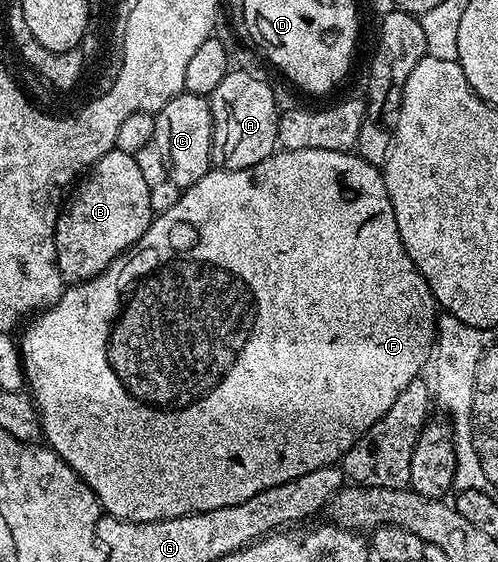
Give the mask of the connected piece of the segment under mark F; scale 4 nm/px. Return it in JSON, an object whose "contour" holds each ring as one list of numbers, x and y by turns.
{"contour":[[286,149,286,150,283,150,283,151,277,151,277,152,275,152,275,153,273,153,273,154,272,154,272,156,271,156,271,157,267,157,267,158,266,158,266,159,262,159,262,163,254,163,254,167,246,167,246,168,245,168,245,169,217,169,217,168,213,168,213,169,212,169,212,170,211,170,211,171,209,171,209,173,207,173,207,174,206,174,206,175,205,175,205,176,204,176,204,177,203,177,203,178,202,178,202,179,198,179,198,183,194,183,194,184,193,184,193,185,191,185,191,186,190,186,190,187,189,187,189,189,185,189,185,190,183,190,183,192,181,192,181,194,180,194,180,198,179,198,179,199,178,199,178,203,176,203,176,204,174,204,174,207,171,207,171,209,170,209,170,210,168,210,168,211,166,211,166,212,165,212,165,213,158,213,158,214,155,214,155,216,153,216,153,219,152,219,152,222,151,222,151,223,150,223,150,227,149,227,149,228,148,228,148,230,147,230,147,231,146,231,146,235,142,235,142,239,141,239,141,240,140,240,140,242,139,242,139,243,137,243,137,244,136,244,136,245,133,245,133,246,132,246,132,248,131,248,131,250,130,250,130,252,129,252,129,253,128,253,128,254,127,254,127,256,125,256,125,257,124,257,124,258,123,258,123,259,120,259,120,260,115,260,115,261,111,261,111,263,110,263,110,264,109,264,109,265,108,265,108,266,107,266,107,267,106,267,106,271,102,271,102,272,101,272,101,273,99,273,99,275,97,275,97,276,96,276,96,277,91,277,91,279,89,279,89,281,81,281,81,282,79,282,79,283,72,283,72,284,69,284,69,285,68,285,68,286,67,286,67,288,65,288,65,290,64,290,64,294,62,294,62,295,61,295,61,296,60,296,60,298,58,298,58,299,57,299,57,300,56,300,56,301,55,301,55,303,53,303,53,304,52,304,52,308,50,308,50,309,46,309,46,310,43,310,43,311,40,311,40,312,37,312,37,313,36,313,36,314,35,314,35,316,33,316,33,317,32,317,32,318,31,318,31,320,29,320,29,321,28,321,28,322,27,322,27,324,25,324,25,325,24,325,24,326,23,326,23,329,24,329,24,328,25,328,25,329,24,329,24,338,23,338,23,337,22,337,22,336,21,336,21,337,20,337,20,338,19,338,19,341,18,341,18,344,19,344,19,346,20,346,20,356,21,356,21,357,22,357,22,358,23,358,23,360,24,360,24,376,25,376,25,378,26,378,26,385,27,385,27,388,28,388,28,389,29,389,29,390,30,390,30,393,31,393,31,396,32,396,32,397,33,397,33,398,34,398,34,400,35,400,35,403,36,403,36,408,37,408,37,410,38,410,38,412,39,412,39,415,40,415,40,427,41,427,41,430,42,430,42,437,43,437,43,440,45,440,45,439,46,439,46,440,48,440,48,441,45,441,45,442,46,442,46,445,47,445,47,448,49,448,49,449,52,449,52,450,54,450,54,452,55,452,55,453,57,453,57,454,58,454,58,455,59,455,59,457,61,457,61,459,63,459,63,460,64,460,64,463,65,463,65,465,69,465,69,467,70,467,70,468,71,468,71,469,72,469,72,470,74,470,74,471,75,471,75,473,77,473,77,475,79,475,79,477,81,477,81,478,82,478,82,480,84,480,84,481,85,481,85,482,86,482,86,484,88,484,88,485,89,485,89,487,91,487,91,489,93,489,93,491,94,491,94,492,96,492,96,498,98,498,98,499,99,499,99,501,100,501,100,507,101,507,101,510,103,510,103,512,104,512,104,513,105,513,105,514,107,514,107,516,110,516,110,517,118,517,118,518,120,518,120,519,122,519,122,520,123,520,123,521,161,521,161,520,162,520,162,519,174,519,174,518,175,518,175,517,181,517,181,516,182,516,182,515,190,515,190,514,191,514,191,513,205,513,205,512,206,512,206,511,218,511,218,507,234,507,234,506,235,506,235,505,237,505,237,504,238,504,238,503,246,503,246,499,254,499,254,495,258,495,258,491,266,491,266,490,267,490,267,489,269,489,269,488,270,488,270,487,278,487,278,483,290,483,290,482,291,482,291,481,293,481,293,480,294,480,294,479,298,479,298,478,299,478,299,477,301,477,301,476,302,476,302,475,306,475,306,471,318,471,318,467,326,467,326,466,327,466,327,465,336,465,336,464,337,464,337,462,339,462,339,461,340,461,340,460,341,460,341,458,343,458,343,455,344,455,344,453,345,453,345,452,346,452,346,451,350,451,350,447,351,447,351,446,352,446,352,445,353,445,353,443,354,443,354,442,355,442,355,441,356,441,356,440,357,440,357,439,359,439,359,438,360,438,360,436,362,436,362,435,363,435,363,434,364,434,364,433,365,433,365,431,366,431,366,430,367,430,367,429,369,429,369,428,370,428,370,427,374,427,374,423,375,423,375,422,376,422,376,421,377,421,377,420,378,420,378,419,382,419,382,415,386,415,386,411,390,411,390,407,394,407,394,399,398,399,398,395,402,395,402,391,406,391,406,387,410,387,410,383,411,383,411,382,412,382,412,380,414,380,414,378,416,378,416,377,418,377,418,376,421,376,421,374,423,374,423,373,424,373,424,372,425,372,425,371,424,371,424,370,423,370,423,369,424,369,424,364,426,364,426,363,427,363,427,361,428,361,428,364,429,364,429,361,430,361,430,358,431,358,431,357,432,357,432,356,433,356,433,353,434,353,434,342,435,342,435,340,436,340,436,322,437,322,437,320,438,320,438,306,437,306,437,304,436,304,436,301,435,301,435,299,434,299,434,298,432,298,432,292,431,292,431,291,430,291,430,287,429,287,429,286,428,286,428,284,427,284,427,283,426,283,426,279,425,279,425,278,424,278,424,276,423,276,423,275,422,275,422,274,420,274,420,272,419,272,419,271,418,271,418,267,414,267,414,263,413,263,413,262,412,262,412,260,411,260,411,259,410,259,410,255,406,255,406,247,405,247,405,246,404,246,404,244,403,244,403,243,402,243,402,239,401,239,401,238,400,238,400,232,399,232,399,231,398,231,398,219,394,219,394,207,393,207,393,206,392,206,392,204,391,204,391,203,390,203,390,195,389,195,389,194,388,194,388,192,387,192,387,191,386,191,386,183,385,183,385,182,384,182,384,174,383,174,383,172,381,172,381,170,380,170,380,169,379,169,379,168,377,168,377,166,375,166,375,165,371,165,371,164,370,164,370,163,366,163,366,162,365,162,365,161,363,161,363,159,362,159,362,158,361,158,361,157,360,157,360,156,358,156,358,155,357,155,357,154,356,154,356,153,355,153,355,152,352,152,352,151,349,151,349,152,347,152,347,153,343,153,343,152,342,152,342,151,322,151,322,150,321,150,321,149,307,149,307,150,306,150,306,151,294,151,294,150,293,150,293,149]]}

